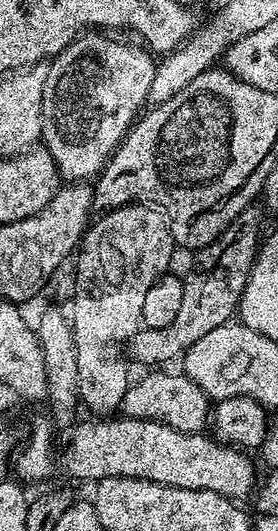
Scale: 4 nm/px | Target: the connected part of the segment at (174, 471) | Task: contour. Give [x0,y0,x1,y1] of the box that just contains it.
[64,419,258,502]

